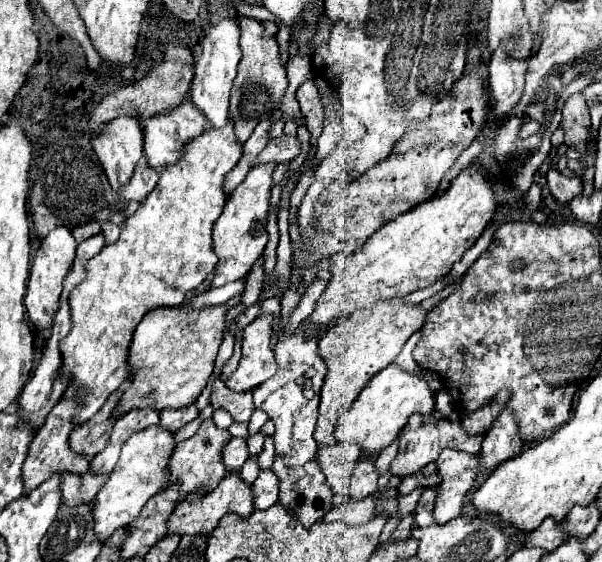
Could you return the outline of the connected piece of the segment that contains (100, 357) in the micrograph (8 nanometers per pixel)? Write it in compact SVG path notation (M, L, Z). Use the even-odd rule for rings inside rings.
M228 120L228 124L222 128L210 128L202 136L188 140L182 158L176 164L162 168L156 188L140 204L134 216L126 218L120 238L114 244L104 246L98 256L88 260L84 280L70 294L72 330L60 342L64 374L72 378L74 386L86 386L86 390L90 390L90 398L86 398L86 410L82 410L82 422L90 420L104 406L106 398L130 376L128 352L134 330L146 312L156 306L180 306L186 298L186 292L198 288L214 270L218 256L212 244L212 228L226 204L226 174L238 164L240 158L242 144L234 134L232 120Z

